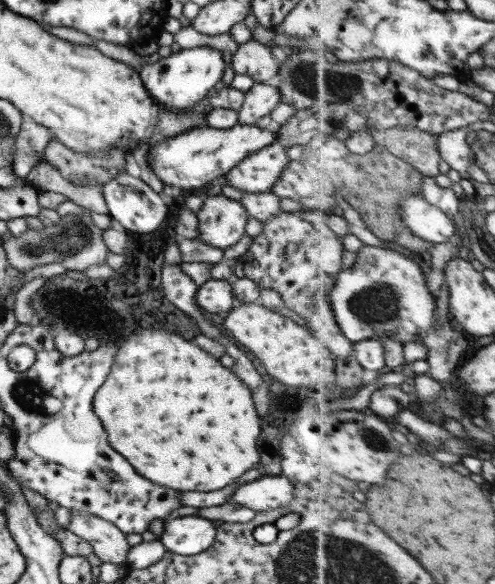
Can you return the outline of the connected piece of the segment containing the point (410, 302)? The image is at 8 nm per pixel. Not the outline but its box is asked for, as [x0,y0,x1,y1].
[314,245,470,386]

